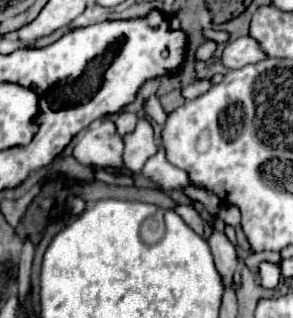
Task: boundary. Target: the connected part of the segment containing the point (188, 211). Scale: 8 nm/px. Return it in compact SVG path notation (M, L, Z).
M179 205L177 209L175 209L175 213L197 233L197 235L201 235L201 237L205 237L205 231L203 231L203 219L201 219L201 215L195 211L195 207L189 207L189 205Z

